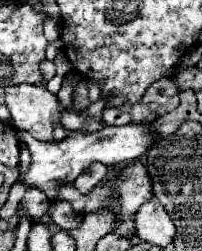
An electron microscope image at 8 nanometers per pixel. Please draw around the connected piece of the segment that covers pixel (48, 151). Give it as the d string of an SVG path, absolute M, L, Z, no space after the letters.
M132 123L124 125L124 127L104 127L102 131L88 133L88 135L72 131L72 135L60 143L44 143L44 141L32 139L28 133L24 133L24 135L26 135L24 143L30 151L30 167L26 173L22 173L18 177L18 181L24 183L26 187L34 187L34 189L40 189L46 193L46 197L52 203L50 217L60 229L76 229L76 227L80 227L80 221L82 221L82 215L74 213L74 209L58 195L60 185L72 183L80 175L80 171L86 165L90 165L92 161L100 161L108 167L136 161L154 143L154 135L148 131L148 125L132 125Z

